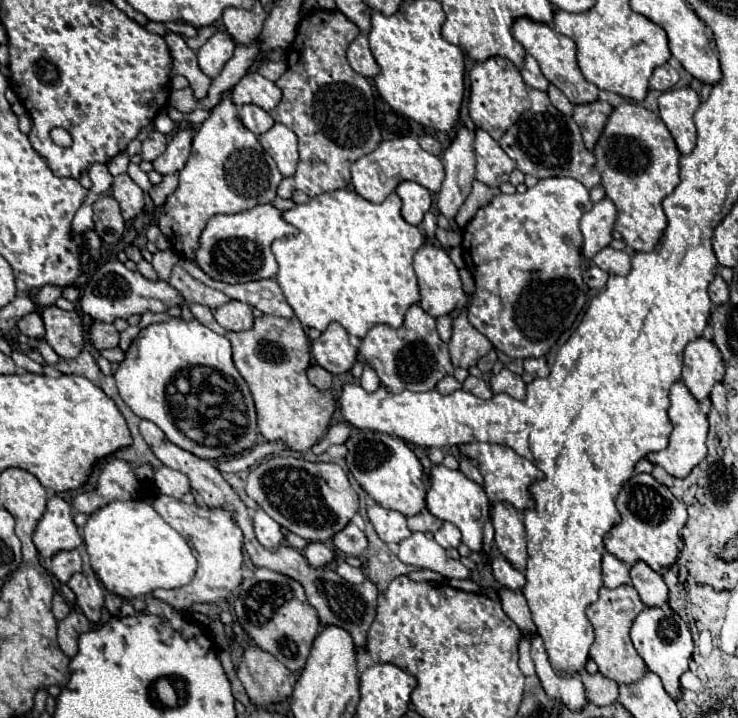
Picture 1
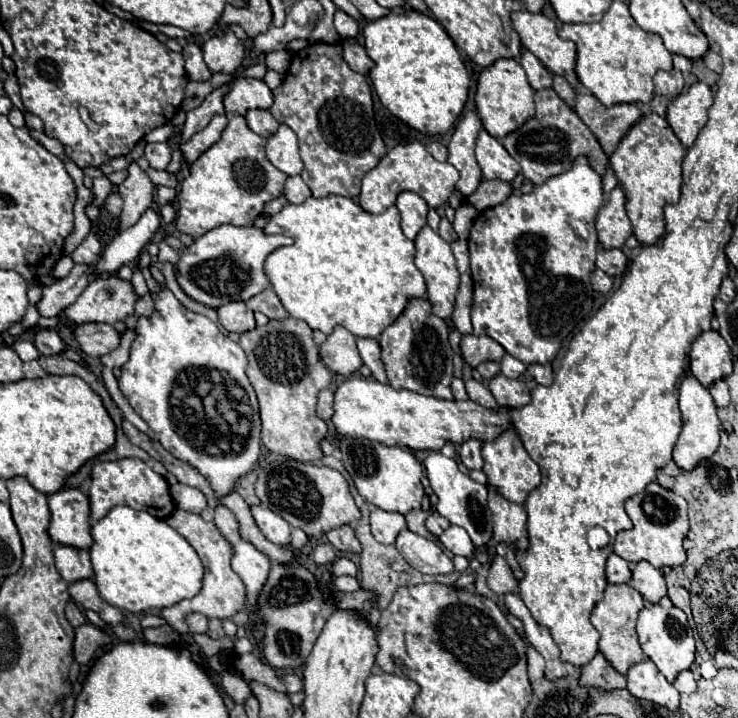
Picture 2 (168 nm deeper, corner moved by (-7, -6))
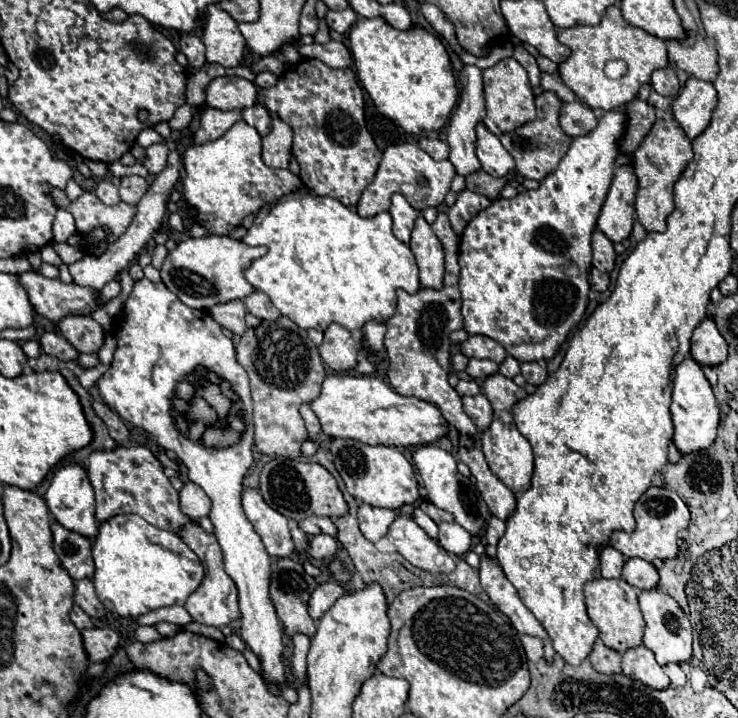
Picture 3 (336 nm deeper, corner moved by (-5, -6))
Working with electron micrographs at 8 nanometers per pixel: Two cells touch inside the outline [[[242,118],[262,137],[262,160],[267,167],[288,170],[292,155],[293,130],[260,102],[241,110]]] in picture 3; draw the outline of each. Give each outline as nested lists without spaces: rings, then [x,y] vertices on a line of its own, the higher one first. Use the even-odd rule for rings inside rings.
[[[260,102],[252,107],[241,110],[242,118],[249,126],[254,127],[259,132],[260,137],[265,137],[270,133],[272,127],[272,114]]]
[[[272,114],[270,133],[262,138],[262,160],[267,167],[288,170],[293,135],[291,127]]]

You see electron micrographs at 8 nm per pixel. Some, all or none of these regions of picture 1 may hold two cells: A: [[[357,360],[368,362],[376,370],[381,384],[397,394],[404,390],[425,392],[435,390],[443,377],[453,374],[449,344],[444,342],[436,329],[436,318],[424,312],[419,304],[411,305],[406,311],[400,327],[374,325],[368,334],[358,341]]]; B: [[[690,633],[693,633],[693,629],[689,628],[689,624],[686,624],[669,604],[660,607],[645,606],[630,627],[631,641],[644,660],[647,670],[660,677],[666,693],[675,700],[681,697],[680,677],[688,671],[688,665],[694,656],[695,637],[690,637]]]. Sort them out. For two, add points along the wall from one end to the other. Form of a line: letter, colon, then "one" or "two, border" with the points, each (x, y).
A: one
B: one

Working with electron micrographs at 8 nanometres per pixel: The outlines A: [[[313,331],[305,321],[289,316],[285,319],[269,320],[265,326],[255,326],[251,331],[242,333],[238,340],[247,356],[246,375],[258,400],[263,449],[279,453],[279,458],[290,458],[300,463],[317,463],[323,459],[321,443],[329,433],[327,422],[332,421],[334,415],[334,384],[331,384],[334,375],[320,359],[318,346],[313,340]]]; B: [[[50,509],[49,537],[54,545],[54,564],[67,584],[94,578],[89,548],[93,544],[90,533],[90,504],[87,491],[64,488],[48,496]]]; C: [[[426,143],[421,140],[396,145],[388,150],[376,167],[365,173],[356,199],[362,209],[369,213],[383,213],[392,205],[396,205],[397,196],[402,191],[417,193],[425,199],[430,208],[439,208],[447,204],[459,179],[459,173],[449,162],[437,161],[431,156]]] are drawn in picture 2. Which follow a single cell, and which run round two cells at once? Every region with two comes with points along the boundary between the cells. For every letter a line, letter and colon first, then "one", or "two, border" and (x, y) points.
A: two, border (332, 387), (323, 388), (317, 394), (315, 404), (316, 413), (326, 422)
B: two, border (54, 545), (56, 543), (64, 544), (87, 550)
C: one

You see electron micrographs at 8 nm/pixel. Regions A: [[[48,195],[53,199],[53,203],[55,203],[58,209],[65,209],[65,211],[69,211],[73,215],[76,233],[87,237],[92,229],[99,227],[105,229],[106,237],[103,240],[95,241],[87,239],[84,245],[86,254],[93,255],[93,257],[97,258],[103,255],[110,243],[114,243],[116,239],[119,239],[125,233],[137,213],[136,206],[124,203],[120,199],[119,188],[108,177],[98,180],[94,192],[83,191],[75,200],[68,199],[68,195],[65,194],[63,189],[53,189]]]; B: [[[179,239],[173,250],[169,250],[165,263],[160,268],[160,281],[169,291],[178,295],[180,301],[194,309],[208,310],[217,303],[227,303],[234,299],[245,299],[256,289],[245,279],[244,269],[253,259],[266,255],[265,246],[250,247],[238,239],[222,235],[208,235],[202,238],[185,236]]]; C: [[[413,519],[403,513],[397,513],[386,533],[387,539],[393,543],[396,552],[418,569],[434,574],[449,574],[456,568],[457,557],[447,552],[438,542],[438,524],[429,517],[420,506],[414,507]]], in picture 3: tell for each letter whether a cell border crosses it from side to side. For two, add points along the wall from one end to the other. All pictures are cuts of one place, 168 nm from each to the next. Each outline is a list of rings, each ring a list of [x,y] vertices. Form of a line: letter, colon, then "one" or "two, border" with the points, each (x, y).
A: two, border (94, 192), (106, 204), (114, 204), (121, 200)
B: one
C: two, border (413, 517), (425, 531), (433, 538), (437, 538)

